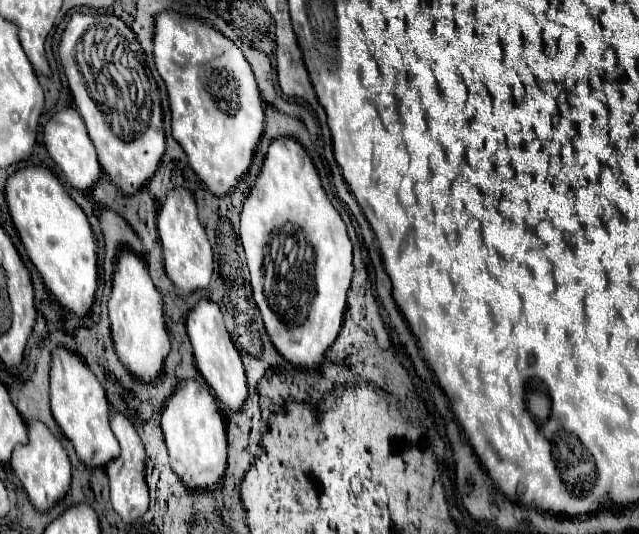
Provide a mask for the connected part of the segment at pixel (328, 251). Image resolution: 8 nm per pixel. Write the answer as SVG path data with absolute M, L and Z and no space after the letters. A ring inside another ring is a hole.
M275 139L275 143L269 145L263 169L243 205L239 235L251 271L253 299L261 311L271 343L279 353L283 353L283 357L287 357L287 361L291 361L291 365L319 369L345 319L347 291L353 277L353 257L345 223L327 199L311 157L295 143L295 139ZM287 325L299 325L299 333L291 337Z

